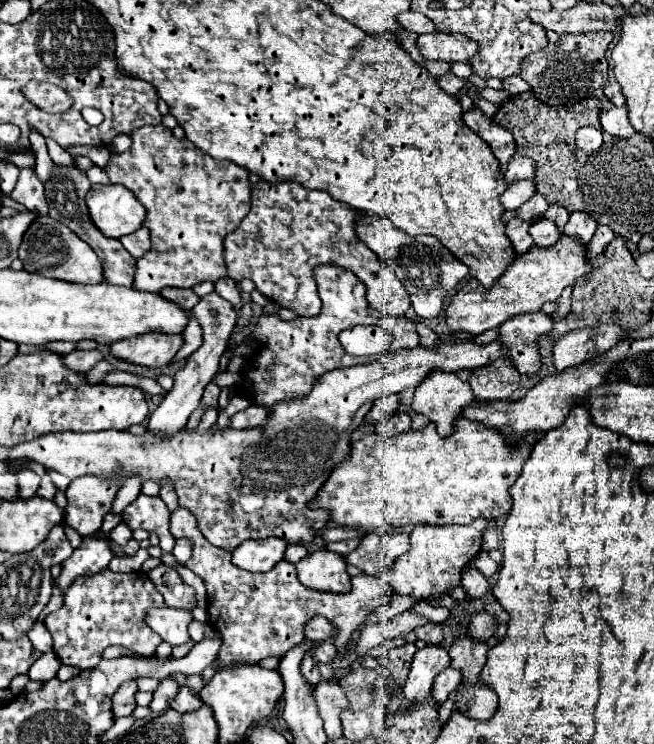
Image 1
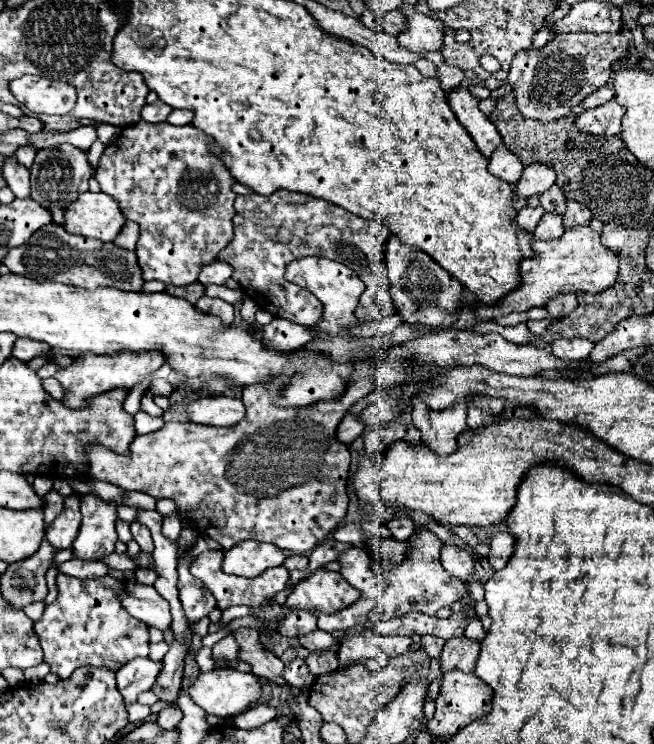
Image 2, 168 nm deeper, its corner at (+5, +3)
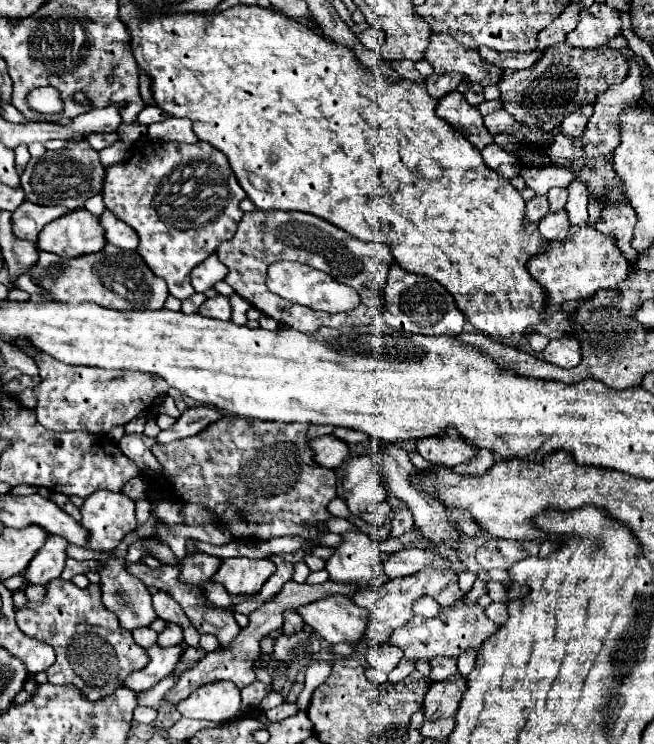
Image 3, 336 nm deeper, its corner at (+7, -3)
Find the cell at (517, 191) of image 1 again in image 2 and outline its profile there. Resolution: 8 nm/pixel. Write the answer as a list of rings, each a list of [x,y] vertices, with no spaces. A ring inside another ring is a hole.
[[[544,164],[526,166],[522,178],[516,182],[516,194],[520,198],[530,198],[532,194],[546,192],[556,182],[556,172]]]

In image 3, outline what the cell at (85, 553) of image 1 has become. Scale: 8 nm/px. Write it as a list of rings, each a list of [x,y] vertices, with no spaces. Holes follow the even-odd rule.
[[[98,490],[90,494],[80,506],[80,514],[80,524],[88,530],[90,550],[114,550],[138,526],[134,502],[122,492],[110,494],[108,490]]]

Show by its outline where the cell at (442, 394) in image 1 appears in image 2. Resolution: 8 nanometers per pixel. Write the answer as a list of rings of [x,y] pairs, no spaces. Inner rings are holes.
[[[418,398],[414,400],[412,422],[420,430],[422,442],[430,450],[448,456],[456,452],[458,436],[466,432],[466,414],[466,402],[458,402],[452,408],[446,408],[444,412],[428,412],[424,402]]]

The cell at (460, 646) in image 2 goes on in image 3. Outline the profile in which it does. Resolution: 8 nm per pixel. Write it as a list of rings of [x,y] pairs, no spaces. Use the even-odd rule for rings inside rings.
[[[456,674],[454,680],[432,682],[424,700],[424,716],[426,718],[454,716],[464,692],[466,692],[466,680],[460,674]]]

